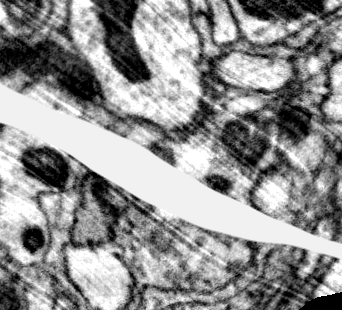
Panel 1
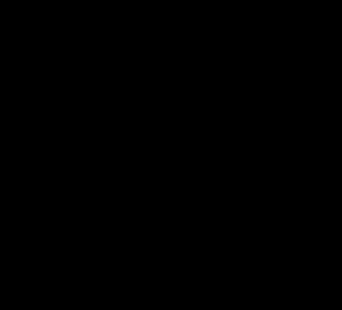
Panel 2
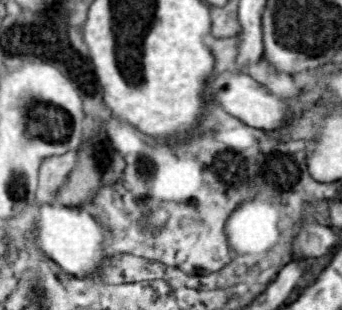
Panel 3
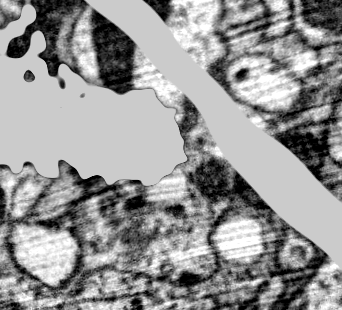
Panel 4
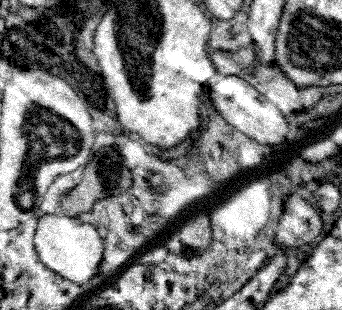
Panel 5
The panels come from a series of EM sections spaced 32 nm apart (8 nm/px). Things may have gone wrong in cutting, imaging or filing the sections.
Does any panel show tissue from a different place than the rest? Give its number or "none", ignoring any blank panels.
none

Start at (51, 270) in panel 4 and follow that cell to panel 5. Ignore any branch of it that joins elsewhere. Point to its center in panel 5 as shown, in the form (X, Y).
(73, 249)

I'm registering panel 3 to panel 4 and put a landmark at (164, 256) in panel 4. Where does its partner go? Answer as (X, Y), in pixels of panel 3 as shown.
(177, 246)

